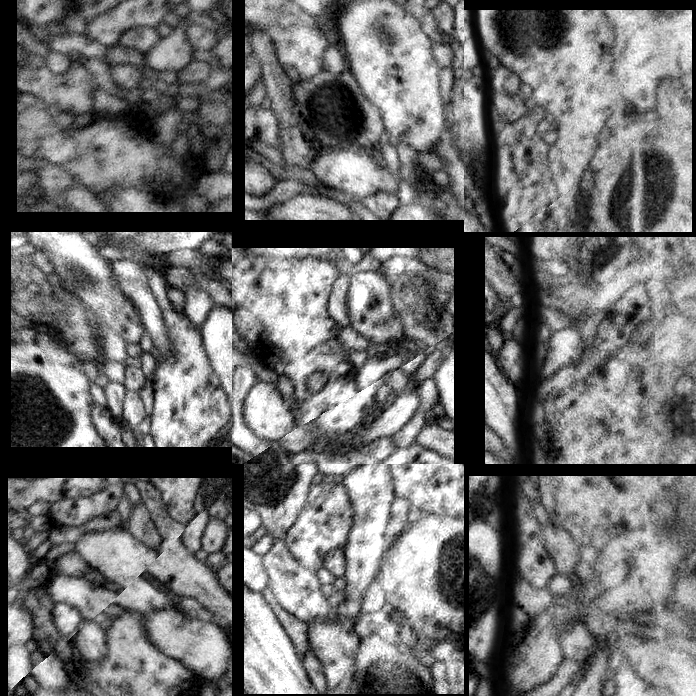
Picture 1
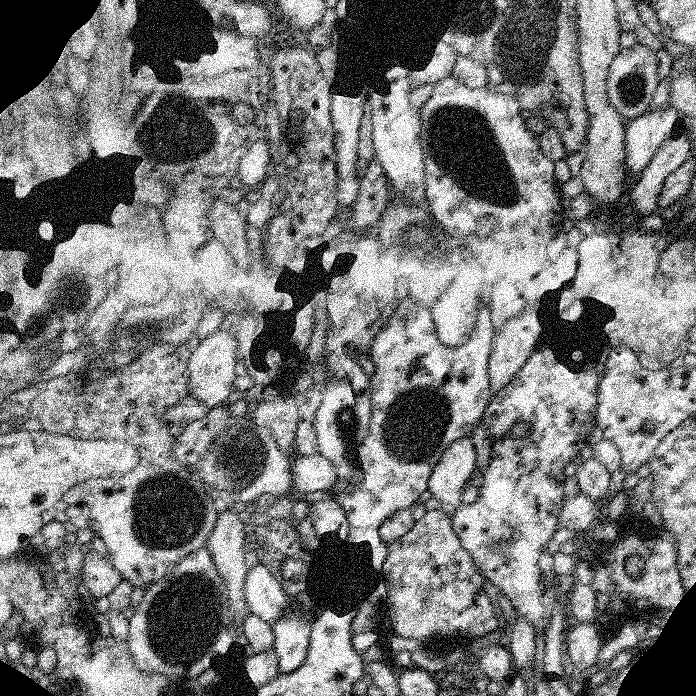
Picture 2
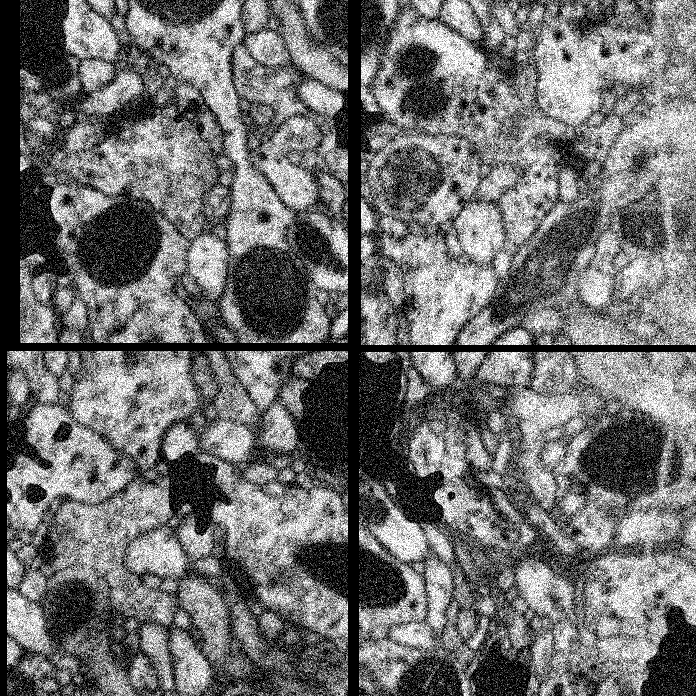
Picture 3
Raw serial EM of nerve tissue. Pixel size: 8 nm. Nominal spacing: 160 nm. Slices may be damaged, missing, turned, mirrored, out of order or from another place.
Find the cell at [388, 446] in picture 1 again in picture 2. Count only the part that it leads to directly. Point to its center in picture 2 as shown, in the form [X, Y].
[504, 300]

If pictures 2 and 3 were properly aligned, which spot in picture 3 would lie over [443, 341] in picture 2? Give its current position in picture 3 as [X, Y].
[290, 383]

